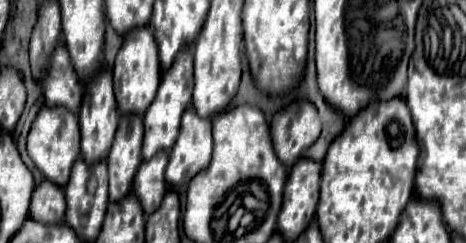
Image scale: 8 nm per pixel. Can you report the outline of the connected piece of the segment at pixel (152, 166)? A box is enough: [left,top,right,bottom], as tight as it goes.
[132,152,168,214]

